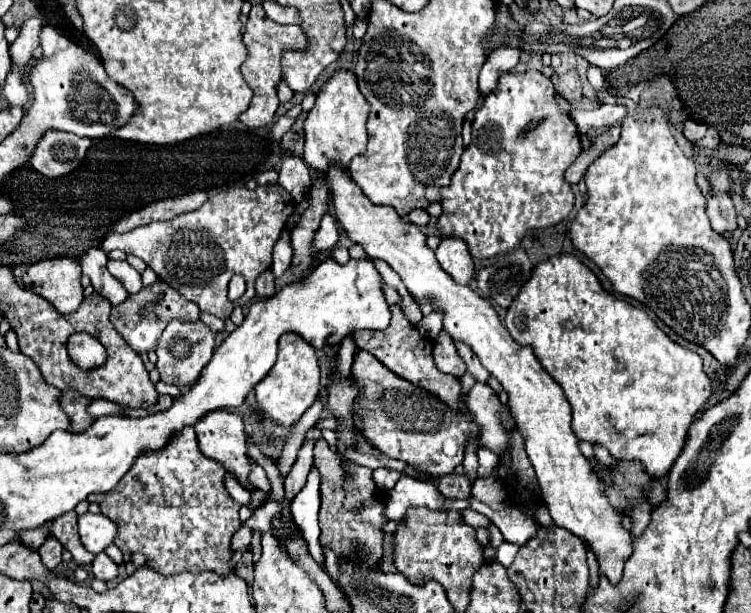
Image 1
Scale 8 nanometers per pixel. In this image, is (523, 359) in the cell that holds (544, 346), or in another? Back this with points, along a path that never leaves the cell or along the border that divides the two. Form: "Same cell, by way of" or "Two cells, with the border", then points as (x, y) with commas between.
Two cells, with the border (504, 324), (509, 330), (511, 337), (517, 343), (529, 345), (533, 349), (538, 362), (561, 386), (566, 397)

